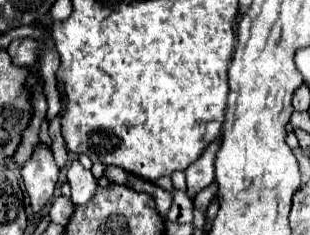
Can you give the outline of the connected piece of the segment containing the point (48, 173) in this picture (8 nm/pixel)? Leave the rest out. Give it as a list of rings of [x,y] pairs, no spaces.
[[[40,143],[32,159],[22,165],[20,173],[30,195],[30,207],[34,213],[38,213],[52,199],[56,189],[56,163],[52,151]]]

